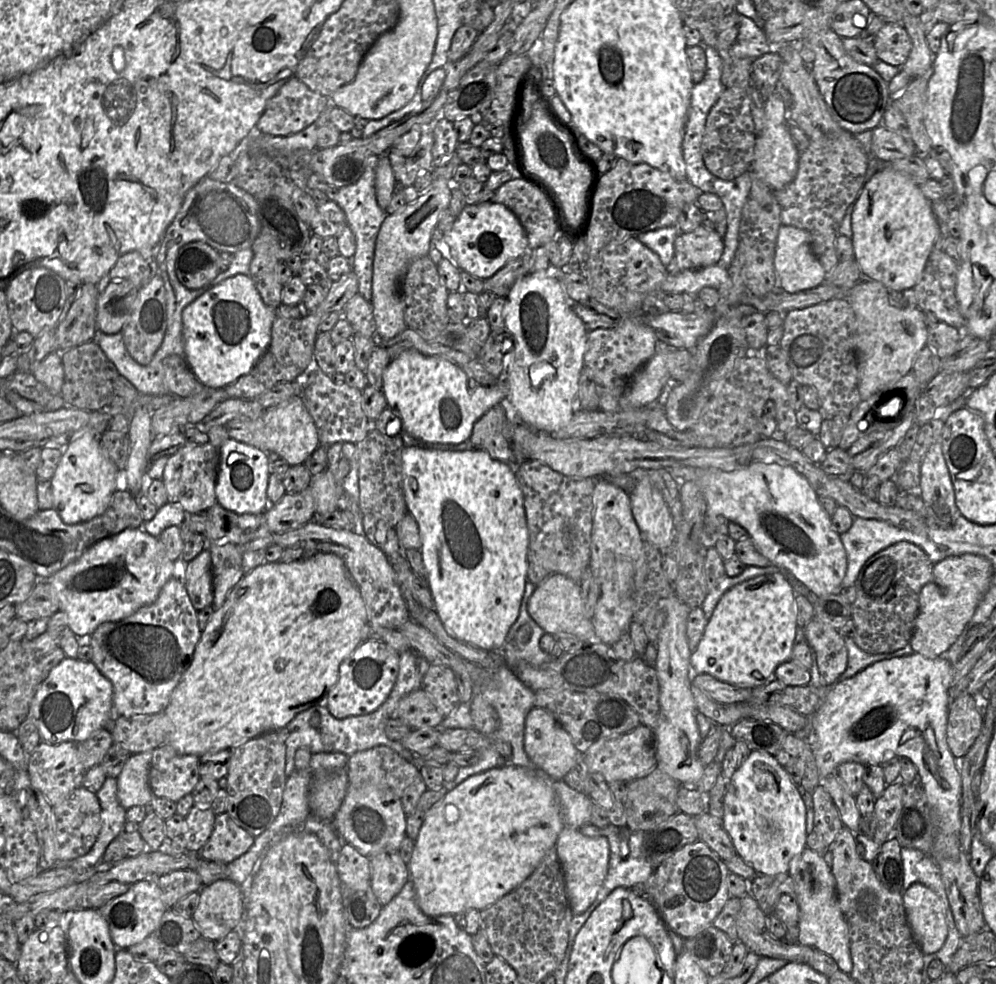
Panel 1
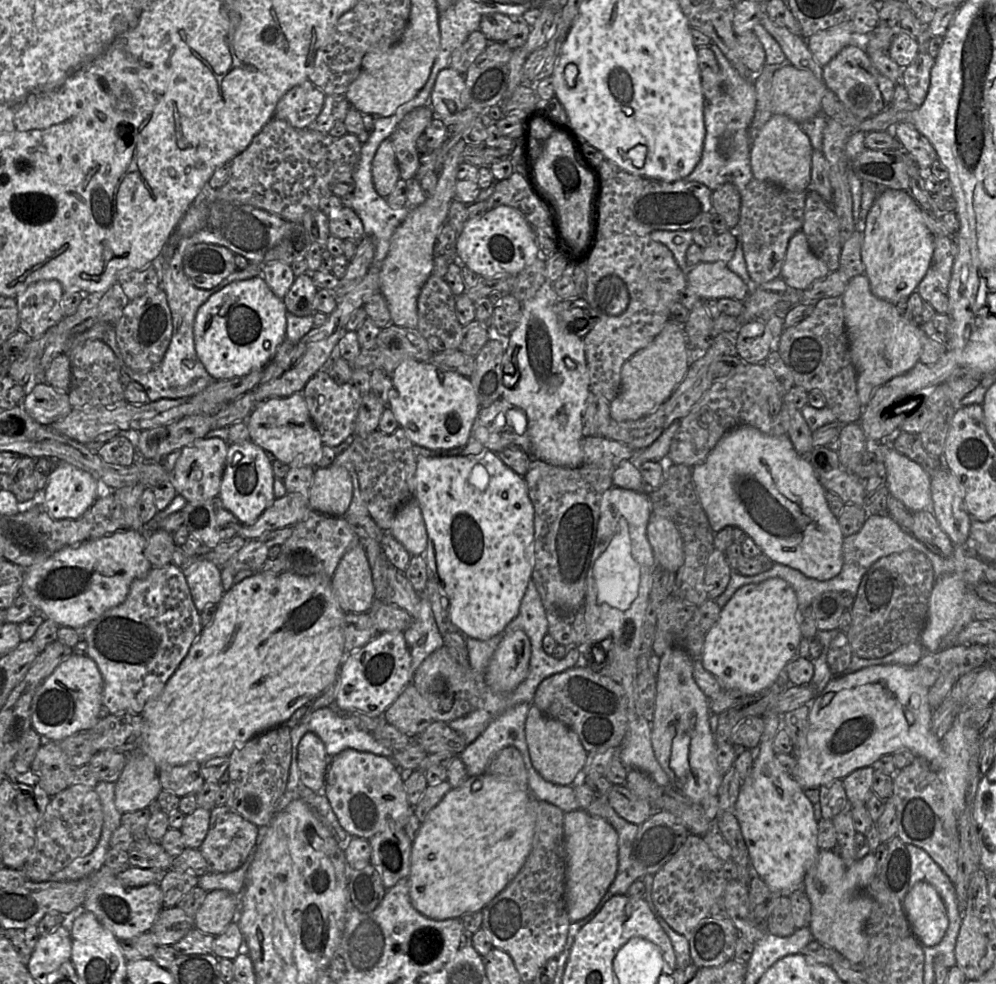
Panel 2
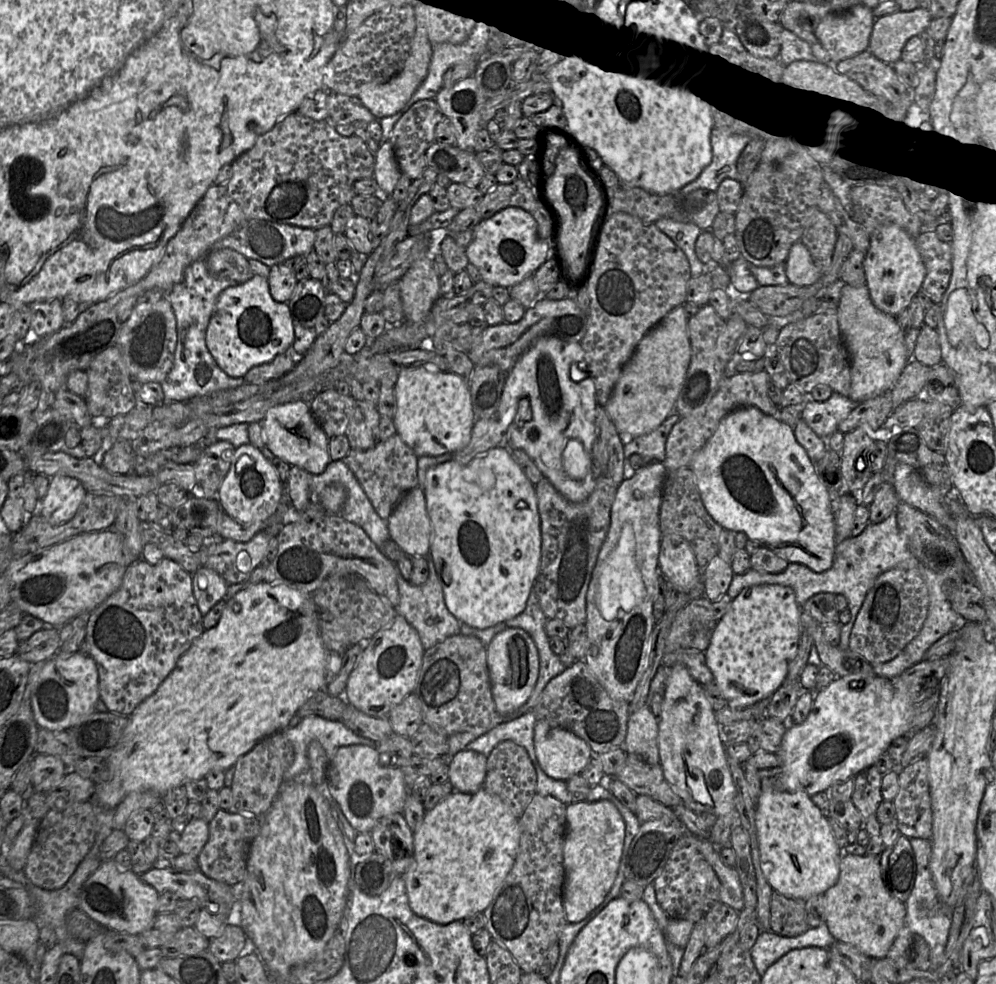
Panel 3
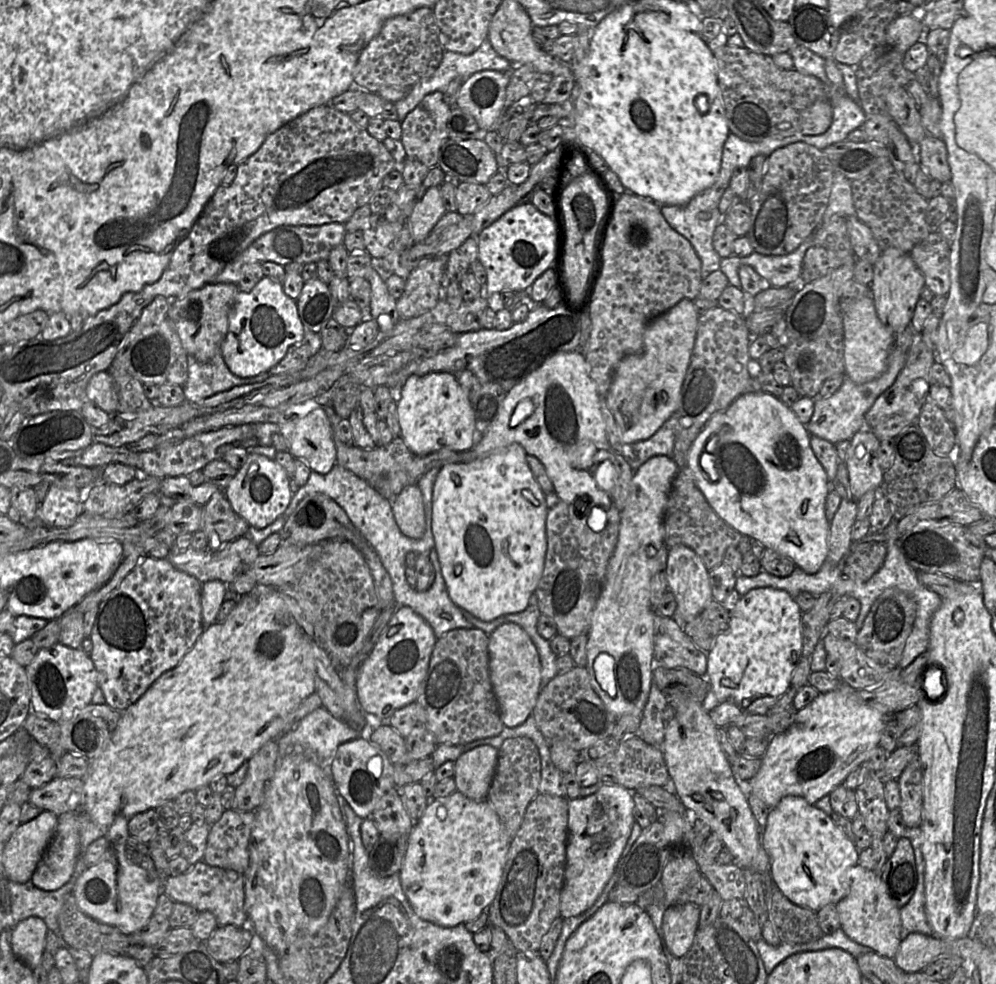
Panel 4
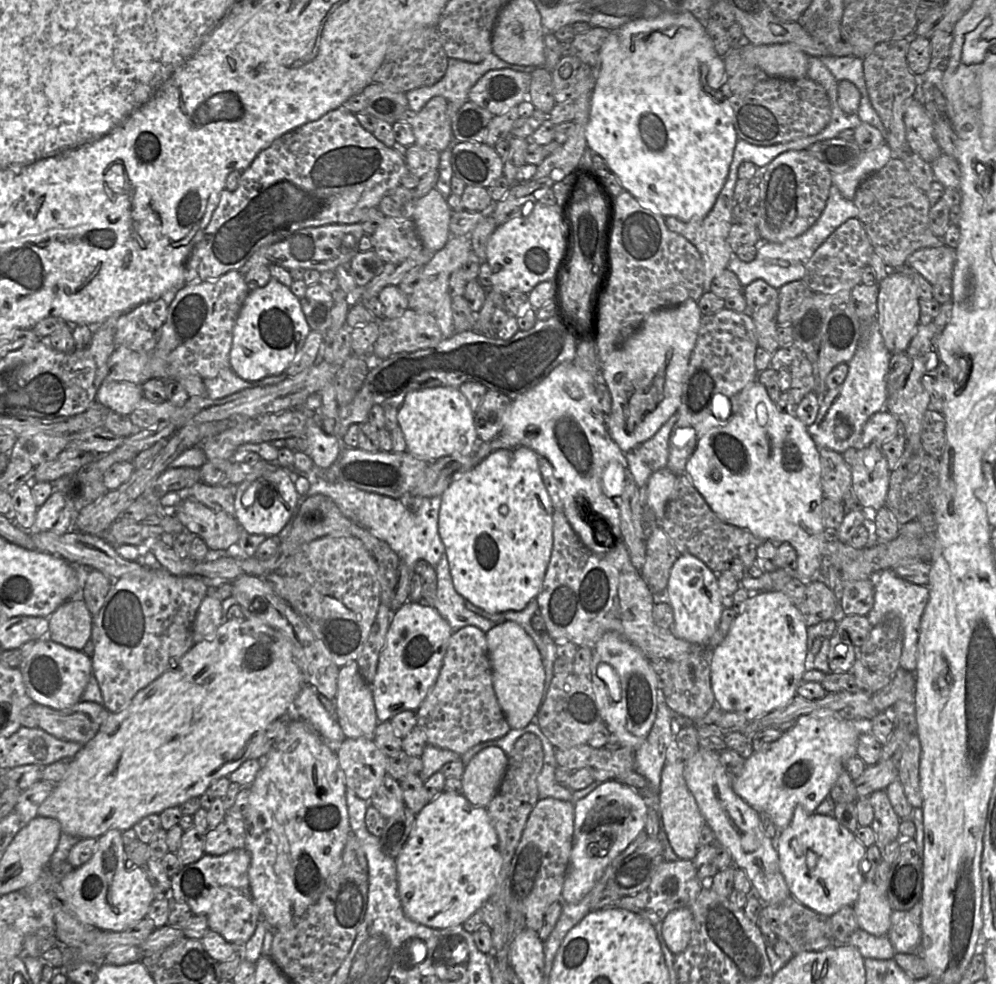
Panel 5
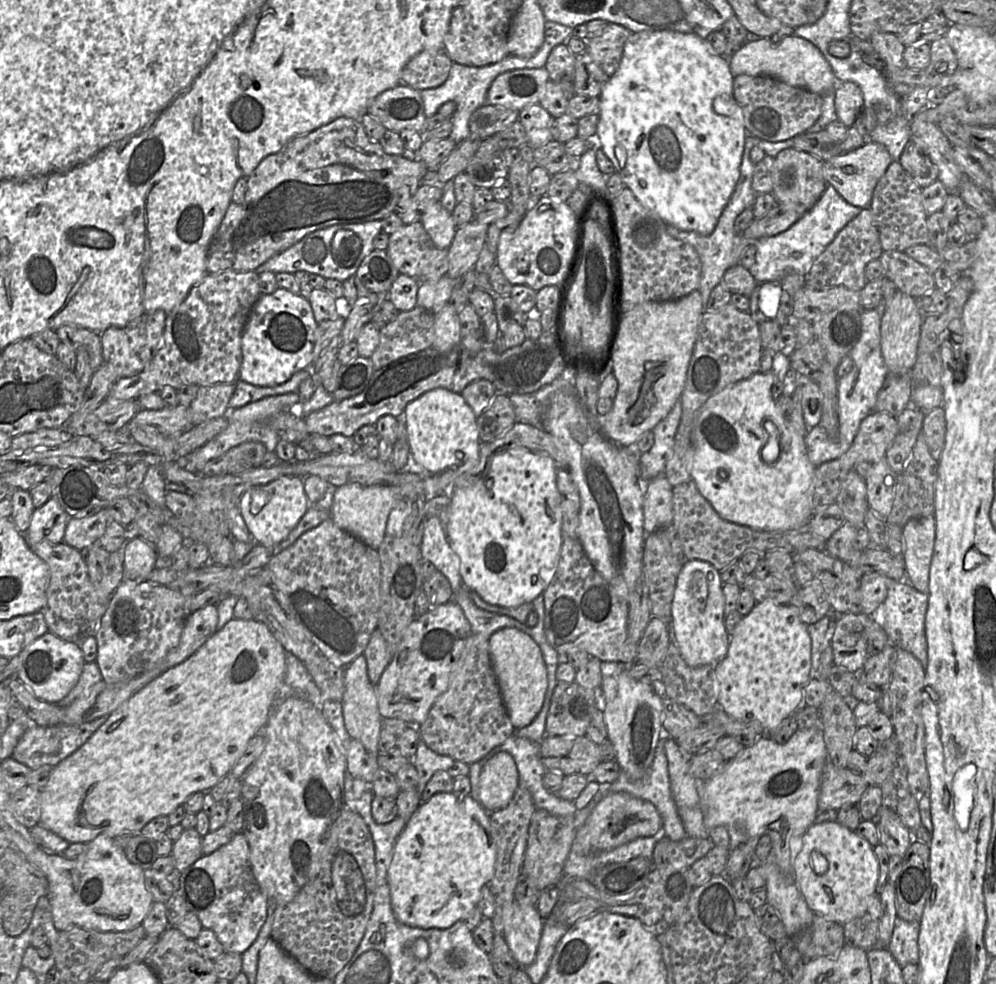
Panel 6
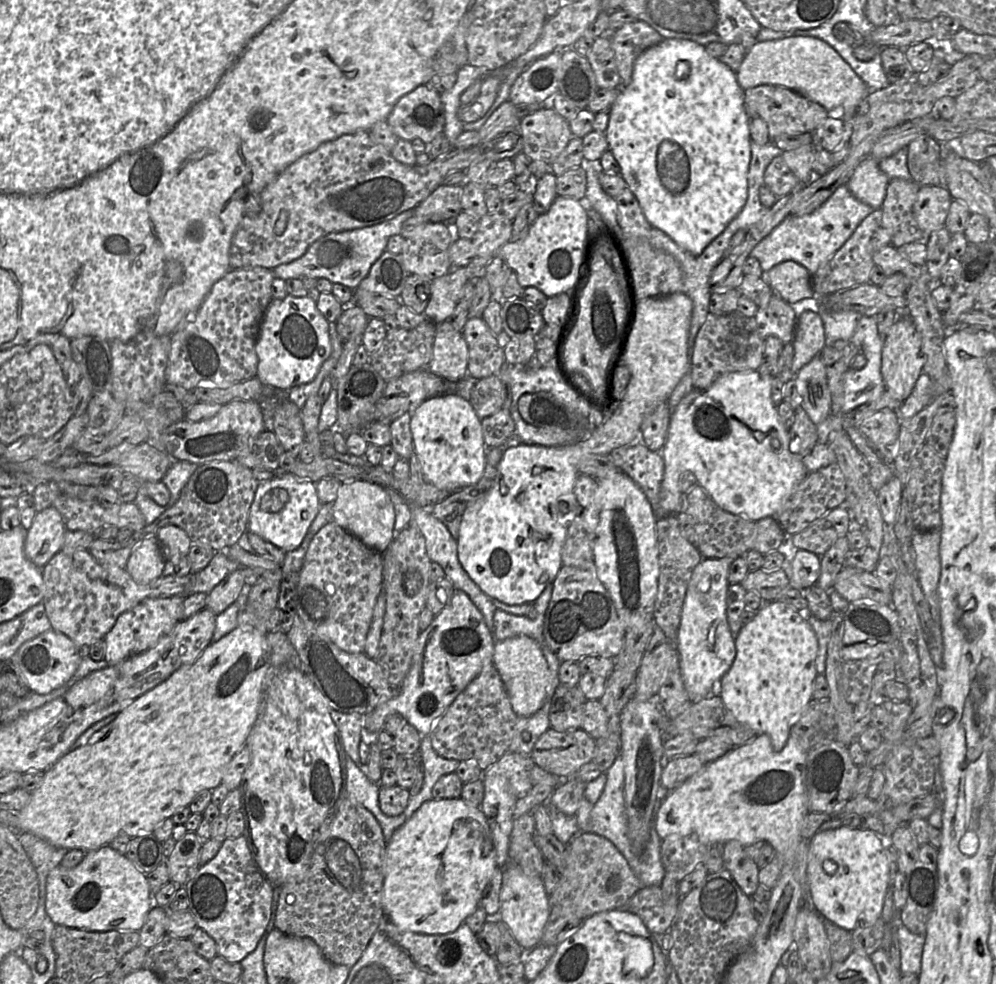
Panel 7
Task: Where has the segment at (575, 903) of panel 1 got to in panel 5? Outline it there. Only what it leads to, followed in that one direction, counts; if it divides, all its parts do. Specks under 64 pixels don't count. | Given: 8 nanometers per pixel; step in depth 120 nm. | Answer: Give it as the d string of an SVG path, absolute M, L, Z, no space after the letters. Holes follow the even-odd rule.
M617 780L605 781L574 803L573 846L565 876L562 901L578 903L602 877L611 861L645 830L648 806L632 788Z

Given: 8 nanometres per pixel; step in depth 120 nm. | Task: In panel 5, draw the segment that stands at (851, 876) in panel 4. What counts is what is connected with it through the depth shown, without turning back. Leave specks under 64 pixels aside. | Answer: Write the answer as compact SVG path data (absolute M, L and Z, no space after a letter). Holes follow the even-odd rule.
M865 880L853 904L859 929L874 936L887 936L893 909L886 893L881 892L872 880Z

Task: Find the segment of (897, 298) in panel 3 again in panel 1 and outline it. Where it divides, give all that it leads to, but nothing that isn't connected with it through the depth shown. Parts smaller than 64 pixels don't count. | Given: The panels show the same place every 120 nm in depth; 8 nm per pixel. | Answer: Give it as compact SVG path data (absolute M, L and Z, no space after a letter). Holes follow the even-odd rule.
M885 166L865 184L853 204L852 243L862 275L882 283L888 290L914 288L921 279L934 249L937 222L931 200L903 174Z

